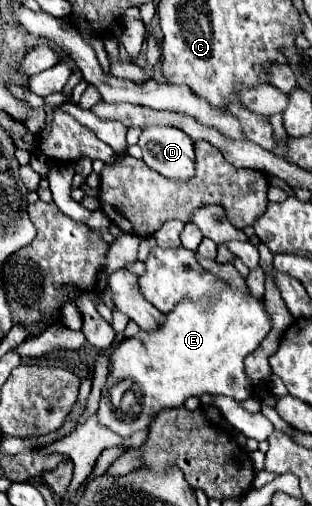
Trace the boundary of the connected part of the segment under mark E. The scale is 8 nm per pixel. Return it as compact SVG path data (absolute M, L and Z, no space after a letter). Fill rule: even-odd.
M232 286L220 294L220 300L212 304L212 308L200 308L192 302L180 302L174 312L170 312L164 324L156 332L140 330L136 336L126 338L110 352L110 382L102 388L100 408L96 412L98 422L120 436L132 436L138 430L150 426L154 416L164 408L182 408L190 396L202 394L232 394L234 400L250 398L250 382L244 372L244 358L258 348L264 340L266 332L270 332L270 318L264 310L264 304L252 298L250 294L240 294ZM116 382L128 382L128 388L122 398L110 396L110 386Z

